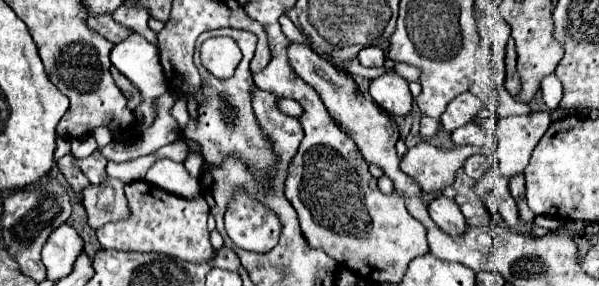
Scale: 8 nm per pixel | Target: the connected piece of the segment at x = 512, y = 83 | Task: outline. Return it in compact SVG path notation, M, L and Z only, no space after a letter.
M510 40L508 42L508 48L506 48L506 90L516 96L520 92L522 84L520 84L520 76L516 72L516 48L514 48L514 42Z

